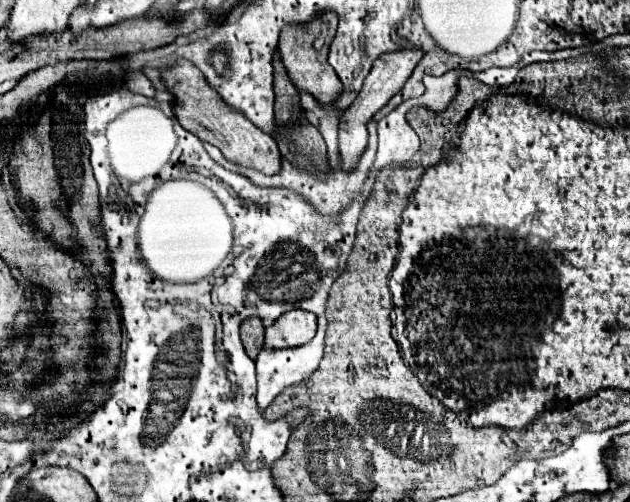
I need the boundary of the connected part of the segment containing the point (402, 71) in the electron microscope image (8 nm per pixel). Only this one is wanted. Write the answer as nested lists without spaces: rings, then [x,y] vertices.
[[[397,50],[397,52],[383,54],[381,58],[375,60],[369,76],[365,78],[363,90],[359,92],[357,100],[345,110],[345,114],[339,122],[339,156],[341,156],[341,168],[345,172],[353,172],[355,164],[359,164],[359,156],[363,156],[363,152],[365,152],[367,138],[369,138],[367,122],[403,88],[403,84],[407,82],[407,78],[415,70],[421,56],[423,54],[419,50]]]

